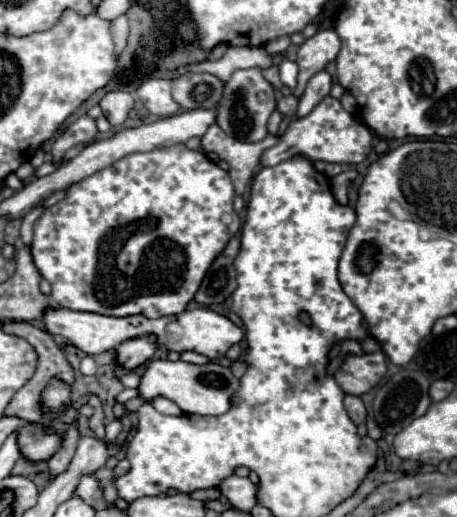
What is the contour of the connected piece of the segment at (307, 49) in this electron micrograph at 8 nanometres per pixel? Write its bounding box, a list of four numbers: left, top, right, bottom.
[293,28,341,98]

